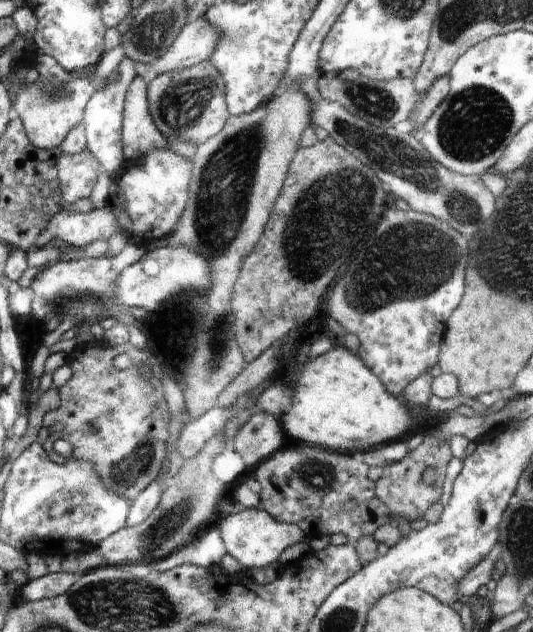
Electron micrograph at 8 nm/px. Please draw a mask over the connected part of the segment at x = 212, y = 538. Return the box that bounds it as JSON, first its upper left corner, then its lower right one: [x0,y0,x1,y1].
[170,527,226,567]

